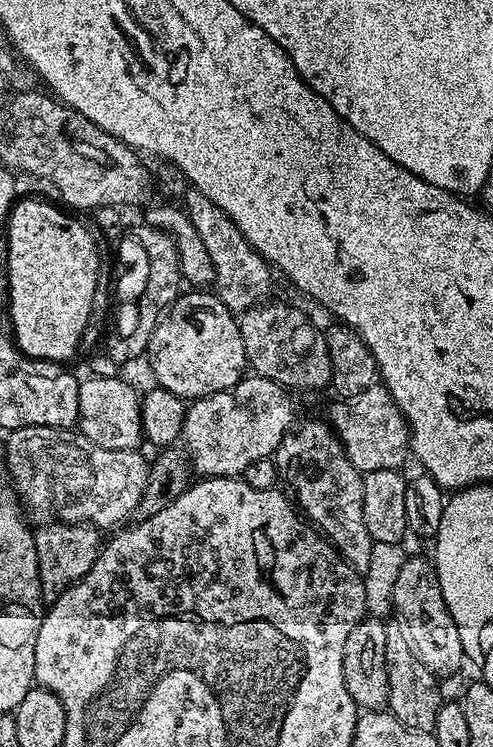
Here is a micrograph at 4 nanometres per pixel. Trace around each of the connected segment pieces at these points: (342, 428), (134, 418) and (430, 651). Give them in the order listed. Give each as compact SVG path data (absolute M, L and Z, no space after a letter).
M383 383L371 384L362 394L348 398L340 398L328 408L327 423L332 425L336 437L344 444L350 462L360 473L373 472L374 470L400 470L403 464L410 460L410 437L408 423L404 420L402 410L394 402Z
M92 376L89 380L86 378L80 380L80 389L78 390L78 431L81 436L86 437L90 442L102 446L106 450L136 450L141 447L140 442L145 439L143 430L143 420L140 417L141 393L136 393L136 388L132 384L127 384L124 380L119 380L116 376Z
M412 556L397 570L396 581L392 584L392 604L400 615L399 623L408 633L414 654L422 658L422 666L426 666L426 670L430 670L437 678L445 678L454 675L466 664L462 638L454 618L450 618L446 598L442 598L442 586L431 559Z

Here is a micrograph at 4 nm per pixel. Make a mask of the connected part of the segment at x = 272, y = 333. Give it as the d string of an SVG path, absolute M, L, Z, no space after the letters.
M261 302L254 308L247 308L238 316L247 367L255 375L275 380L285 390L301 388L304 392L312 392L315 388L327 389L332 383L332 367L330 366L330 350L324 332L312 325L311 318L302 309L295 308L292 304L268 303Z

